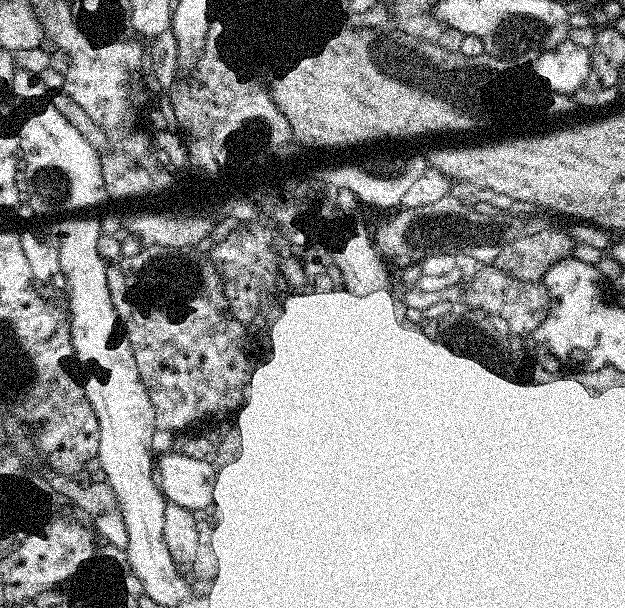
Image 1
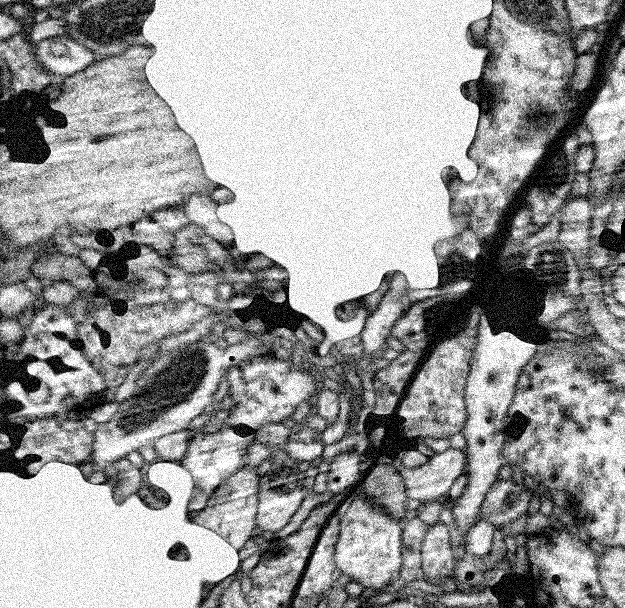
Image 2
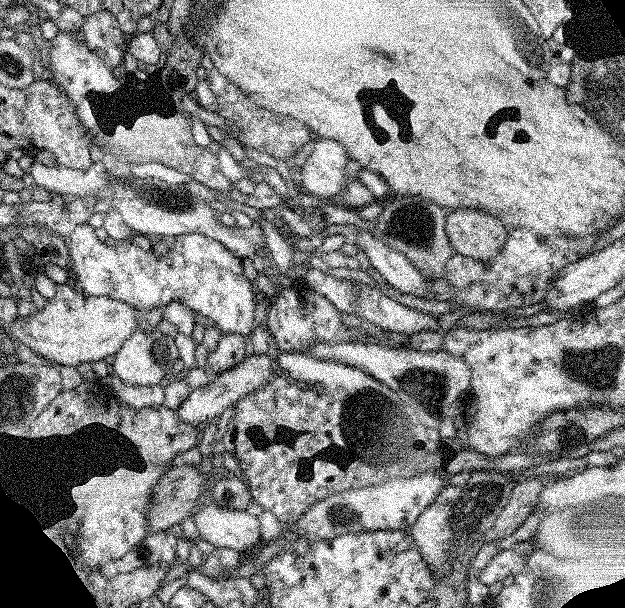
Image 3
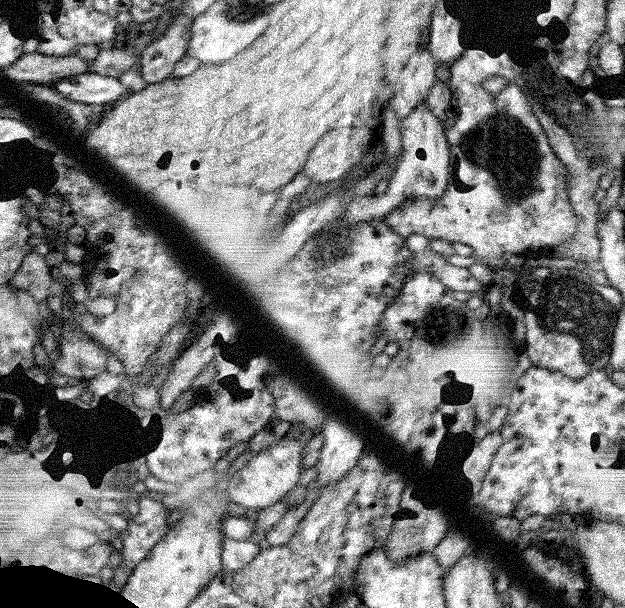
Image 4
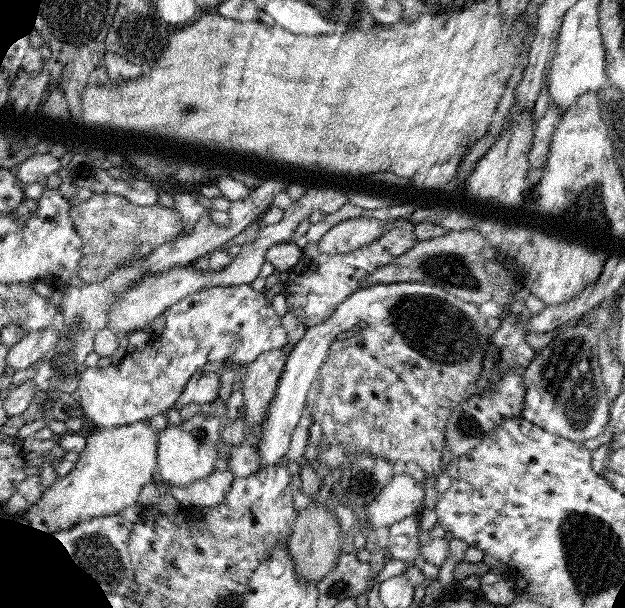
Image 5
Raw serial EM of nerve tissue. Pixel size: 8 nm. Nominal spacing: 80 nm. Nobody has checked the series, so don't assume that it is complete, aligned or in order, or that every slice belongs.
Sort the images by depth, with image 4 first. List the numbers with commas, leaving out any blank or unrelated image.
4, 5, 3, 2, 1

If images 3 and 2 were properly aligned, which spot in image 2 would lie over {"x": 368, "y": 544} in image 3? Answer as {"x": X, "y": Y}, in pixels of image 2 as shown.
{"x": 530, "y": 371}

